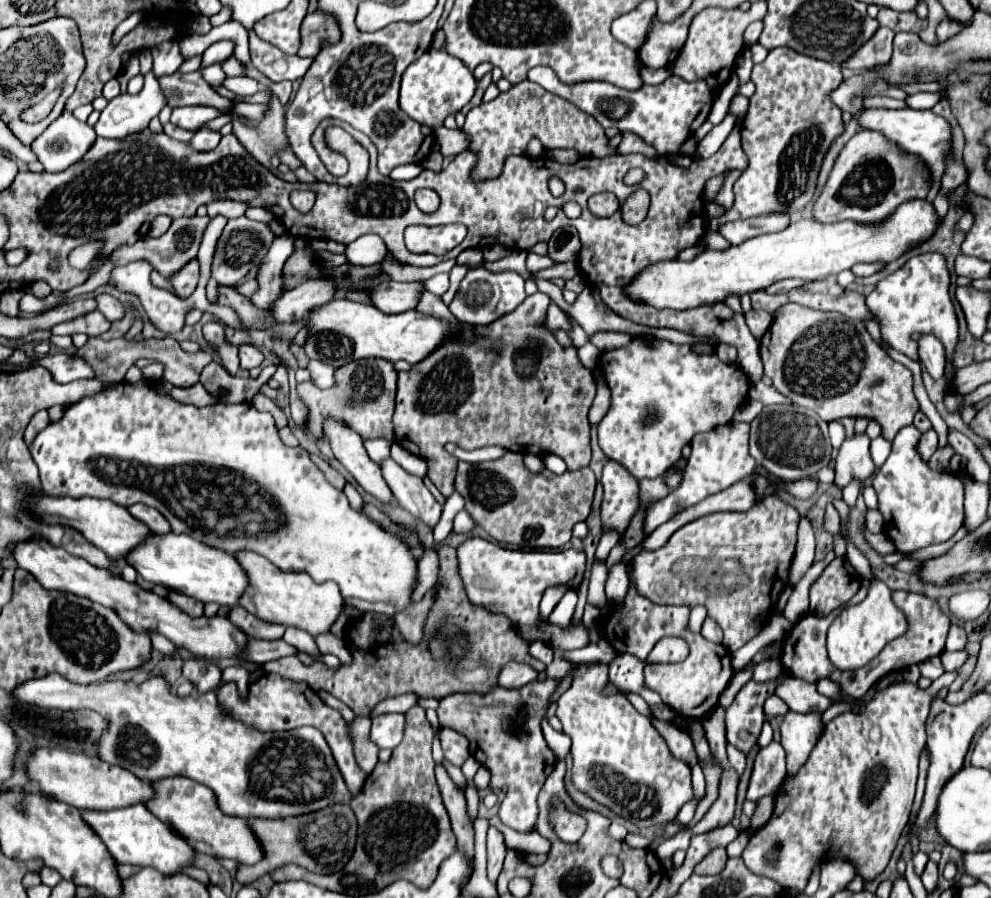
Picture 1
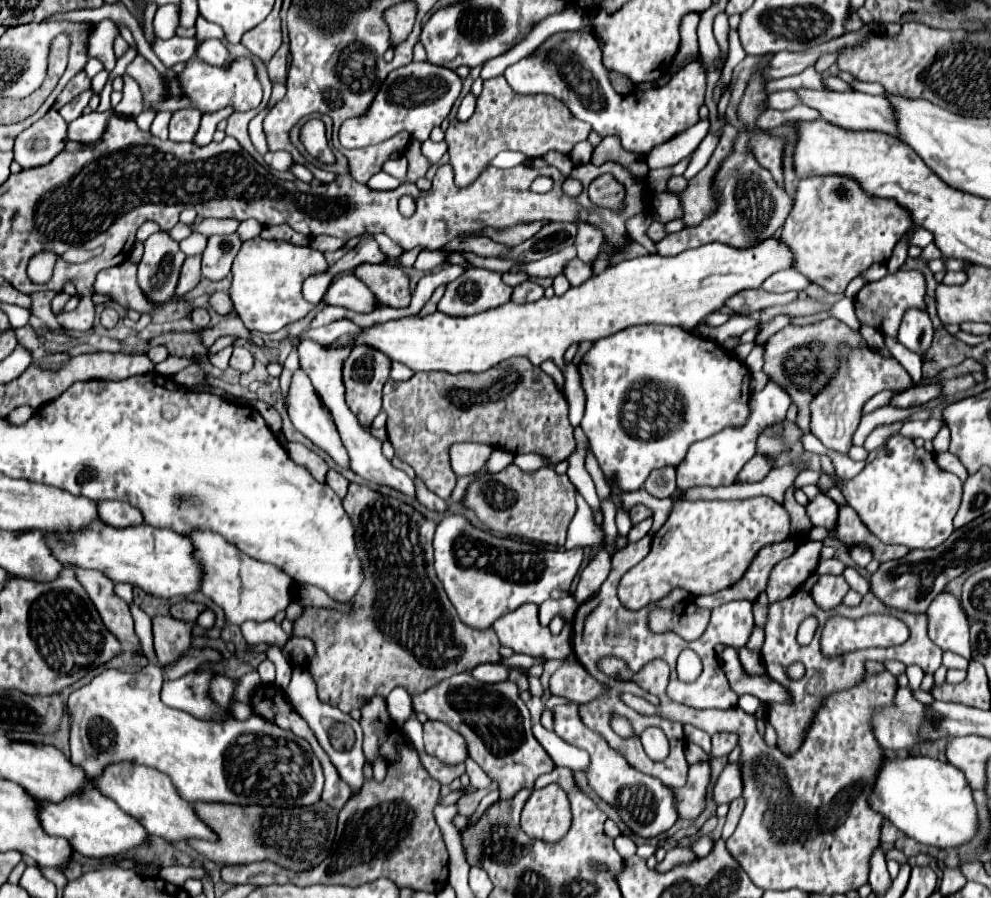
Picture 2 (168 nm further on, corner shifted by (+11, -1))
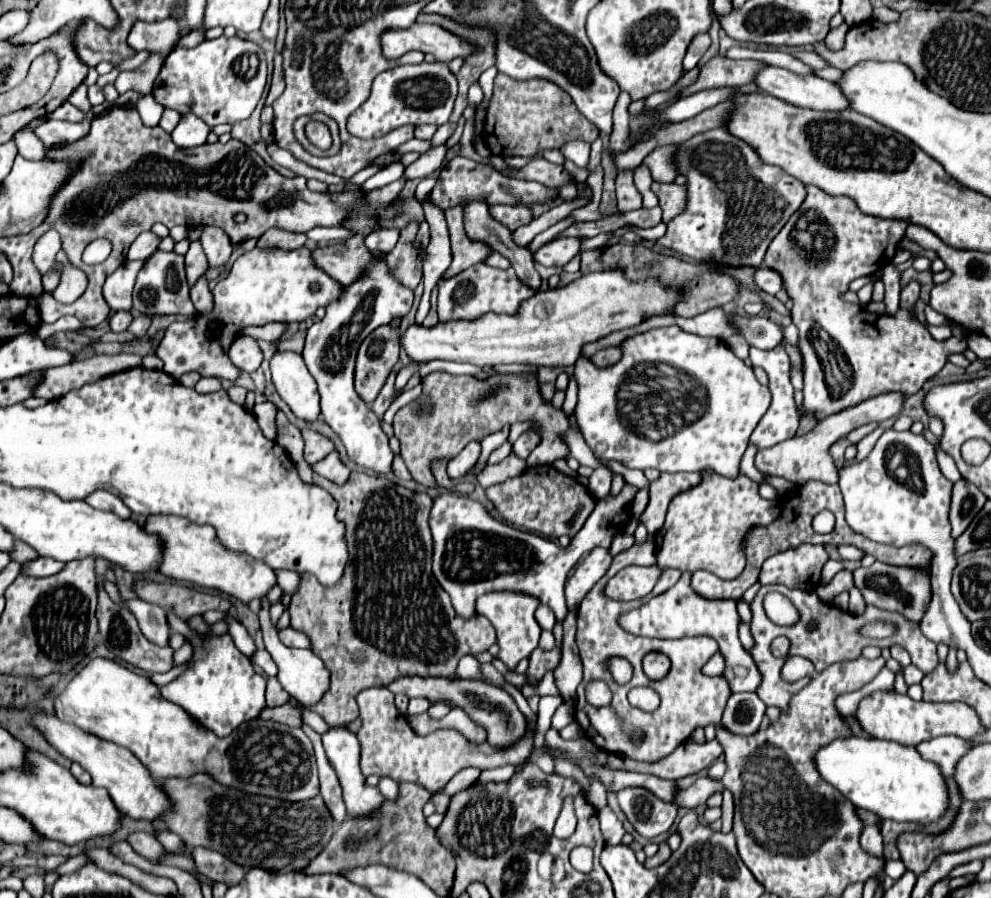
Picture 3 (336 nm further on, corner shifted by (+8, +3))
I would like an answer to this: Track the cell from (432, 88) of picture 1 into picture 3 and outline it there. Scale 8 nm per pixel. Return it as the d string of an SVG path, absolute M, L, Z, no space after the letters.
M444 63L402 65L374 79L368 101L348 119L348 131L360 139L376 139L400 125L444 125L450 119L458 93L456 77Z

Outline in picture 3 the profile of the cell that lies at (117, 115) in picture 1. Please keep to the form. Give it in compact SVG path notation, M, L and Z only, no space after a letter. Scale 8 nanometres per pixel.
M46 119L46 121L40 123L40 127L36 127L36 137L42 139L46 149L54 149L54 147L82 139L88 133L88 127L90 127L90 123L86 119L80 121L80 123Z

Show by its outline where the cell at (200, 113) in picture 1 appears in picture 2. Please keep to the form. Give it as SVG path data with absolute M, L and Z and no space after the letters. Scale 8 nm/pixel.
M181 109L175 111L169 123L169 139L171 141L193 141L201 121L201 111Z

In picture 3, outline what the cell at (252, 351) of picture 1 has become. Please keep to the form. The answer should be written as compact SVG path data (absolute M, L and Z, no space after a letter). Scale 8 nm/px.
M238 337L232 343L228 355L230 355L232 363L246 373L254 373L262 363L262 351L260 351L256 339L252 339L252 337Z

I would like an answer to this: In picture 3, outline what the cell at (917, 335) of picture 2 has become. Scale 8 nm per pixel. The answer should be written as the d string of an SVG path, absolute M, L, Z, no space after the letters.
M910 281L906 287L902 287L900 305L904 309L914 309L914 303L918 301L918 293L920 293L920 283L918 281Z

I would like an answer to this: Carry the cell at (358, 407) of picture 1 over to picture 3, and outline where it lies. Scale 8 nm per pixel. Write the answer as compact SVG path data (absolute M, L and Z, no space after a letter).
M382 325L372 331L360 345L356 357L356 391L372 403L380 393L390 369L398 361L400 335L392 325Z

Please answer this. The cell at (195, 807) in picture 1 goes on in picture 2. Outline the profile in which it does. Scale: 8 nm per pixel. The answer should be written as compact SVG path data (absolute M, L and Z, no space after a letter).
M115 763L109 765L103 771L103 775L95 777L93 785L105 797L113 799L127 815L133 815L147 829L149 835L163 837L165 841L189 841L189 839L205 839L211 843L217 841L215 831L211 827L205 827L201 819L197 819L193 805L181 799L171 779L157 769L135 765L135 763Z

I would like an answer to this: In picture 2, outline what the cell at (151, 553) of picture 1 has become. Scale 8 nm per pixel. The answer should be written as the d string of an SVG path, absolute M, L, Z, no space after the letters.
M95 521L79 535L45 535L45 539L61 563L99 569L115 583L131 583L155 597L171 599L201 591L201 563L193 557L193 541L171 529L157 529L149 525L115 529Z

